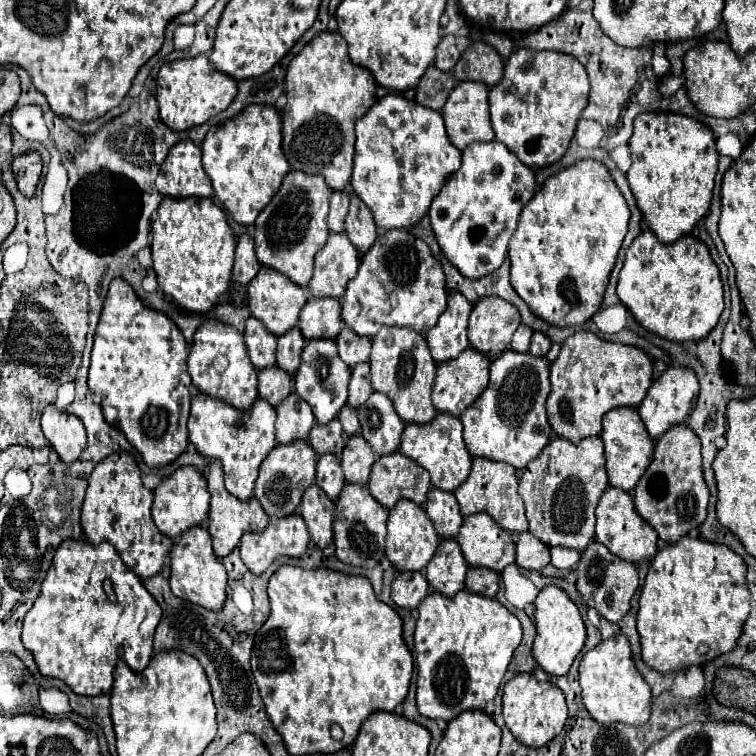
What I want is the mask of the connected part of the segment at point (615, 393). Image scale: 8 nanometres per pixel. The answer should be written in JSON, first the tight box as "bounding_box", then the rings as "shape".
{"bounding_box":[547,331,653,443],"shape":[[[591,331],[573,333],[561,345],[561,353],[551,365],[551,393],[547,397],[547,419],[549,419],[551,429],[559,437],[565,437],[573,443],[579,443],[581,439],[585,439],[589,435],[599,435],[601,433],[601,419],[607,411],[621,407],[621,405],[637,407],[643,401],[643,397],[651,385],[651,379],[653,379],[651,371],[653,371],[651,359],[639,347],[623,345],[623,343],[615,343],[615,341],[605,341]]]}

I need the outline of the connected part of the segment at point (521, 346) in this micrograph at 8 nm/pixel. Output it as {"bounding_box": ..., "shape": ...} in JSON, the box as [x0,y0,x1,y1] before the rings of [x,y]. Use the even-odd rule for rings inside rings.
{"bounding_box":[511,323,533,353],"shape":[[[521,323],[519,329],[513,335],[511,349],[517,351],[517,353],[527,353],[529,351],[529,345],[531,345],[531,335],[533,335],[533,329],[527,329],[527,325]]]}

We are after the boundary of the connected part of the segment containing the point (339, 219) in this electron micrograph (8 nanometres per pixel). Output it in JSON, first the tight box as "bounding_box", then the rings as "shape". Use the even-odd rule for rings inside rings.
{"bounding_box":[327,191,349,231],"shape":[[[333,191],[331,205],[329,205],[329,217],[327,217],[329,231],[343,231],[347,209],[349,209],[349,195],[345,191]]]}

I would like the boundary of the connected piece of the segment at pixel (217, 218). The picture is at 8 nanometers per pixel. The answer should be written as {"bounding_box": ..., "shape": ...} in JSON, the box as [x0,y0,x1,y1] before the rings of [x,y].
{"bounding_box":[151,197,237,313],"shape":[[[165,197],[151,223],[153,269],[159,289],[173,297],[185,311],[207,313],[227,291],[231,281],[233,251],[237,237],[233,235],[225,213],[207,197]]]}

